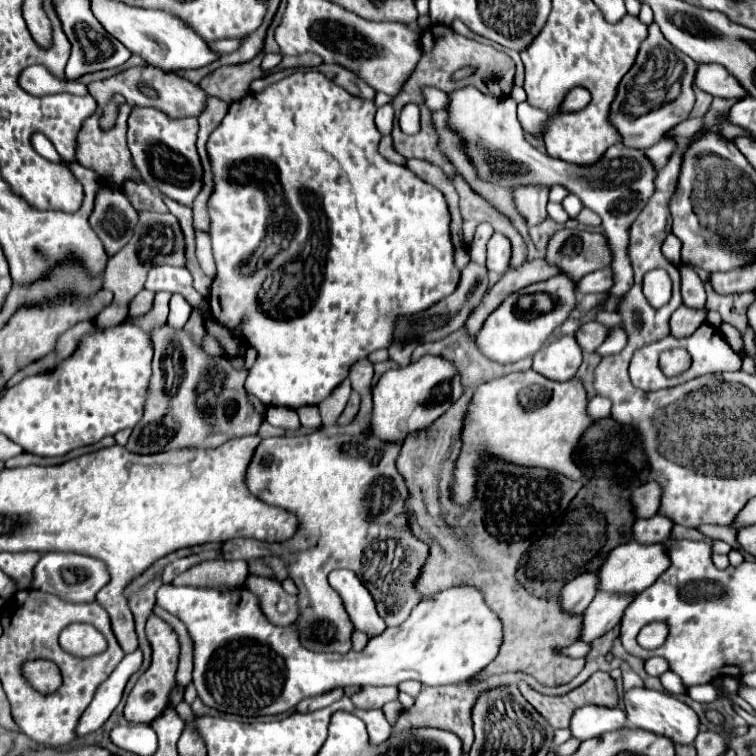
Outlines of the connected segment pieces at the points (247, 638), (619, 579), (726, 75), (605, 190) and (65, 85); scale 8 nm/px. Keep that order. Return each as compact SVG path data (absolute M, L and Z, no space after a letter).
M162 584L158 594L158 606L178 616L194 640L194 686L200 700L226 714L238 716L274 716L288 710L310 696L330 692L334 688L348 686L398 686L406 680L416 680L428 686L452 684L456 680L468 680L476 672L484 670L502 646L502 622L486 606L484 596L474 586L452 586L424 598L408 620L396 628L388 628L384 634L372 638L364 652L312 652L300 644L296 626L274 626L260 610L260 600L246 586L234 590L216 590L204 586L176 586Z
M630 540L626 544L616 546L606 562L600 568L600 590L604 592L632 592L640 594L648 586L652 586L662 572L670 568L670 556L664 544L640 544Z
M700 64L698 66L696 88L704 90L712 96L720 96L720 98L740 100L740 98L748 96L748 92L740 86L740 82L730 72L720 68L718 64Z
M466 86L450 94L448 118L450 118L450 126L456 132L460 132L462 138L466 140L468 154L482 180L500 182L504 178L506 186L512 188L526 186L526 184L546 184L546 186L562 184L572 194L576 194L586 208L594 210L602 218L604 234L608 236L608 242L612 244L612 252L614 252L612 270L616 272L616 284L612 286L610 294L624 296L632 288L634 274L628 256L628 246L630 246L628 230L636 220L636 216L640 214L640 210L648 204L650 196L654 194L654 178L656 178L656 170L642 150L616 144L608 148L604 158L590 168L582 168L550 158L548 154L538 152L526 142L524 132L516 118L514 98L484 96L474 86Z
M44 66L26 68L26 70L20 74L20 86L22 86L26 92L32 92L32 94L37 97L61 92L80 94L80 96L86 96L86 94L88 94L88 90L86 90L84 84L80 84L80 82L64 82L64 80L60 80L58 76L54 76L50 70L46 70Z

